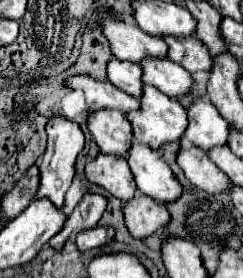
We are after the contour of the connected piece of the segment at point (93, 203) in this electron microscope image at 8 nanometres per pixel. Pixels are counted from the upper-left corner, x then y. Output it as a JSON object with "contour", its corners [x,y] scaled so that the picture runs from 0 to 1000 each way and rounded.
{"contour":[[[354,694],[337,709],[337,723],[313,737],[296,781],[263,802],[255,831],[239,845],[222,845],[198,881],[230,903],[247,903],[263,888],[263,874],[288,860],[288,845],[379,824],[403,809],[420,766],[436,752],[436,716],[420,701],[387,701],[387,694]]]}

